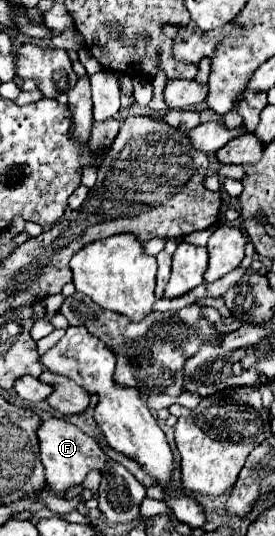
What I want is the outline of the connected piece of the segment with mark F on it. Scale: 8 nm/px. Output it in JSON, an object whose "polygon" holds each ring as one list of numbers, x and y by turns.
{"polygon":[[57,417,43,421,43,425,39,427,39,453,45,465,47,487,51,489,53,495,65,495,65,491,73,487,81,487,89,471,93,469,103,471,107,469,109,463,109,455,101,449,101,445,93,437,83,433,73,423]]}

